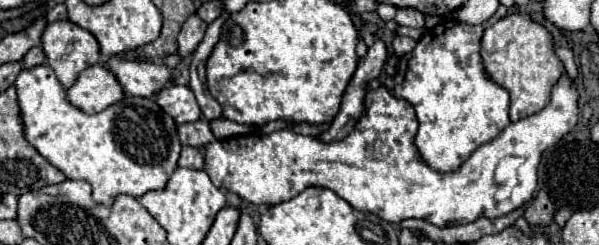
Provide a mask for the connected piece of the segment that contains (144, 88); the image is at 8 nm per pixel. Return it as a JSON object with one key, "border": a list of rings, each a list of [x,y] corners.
{"border":[[[110,57],[102,63],[102,67],[106,67],[116,77],[126,95],[152,97],[156,91],[170,83],[170,69],[152,61],[128,61]]]}

